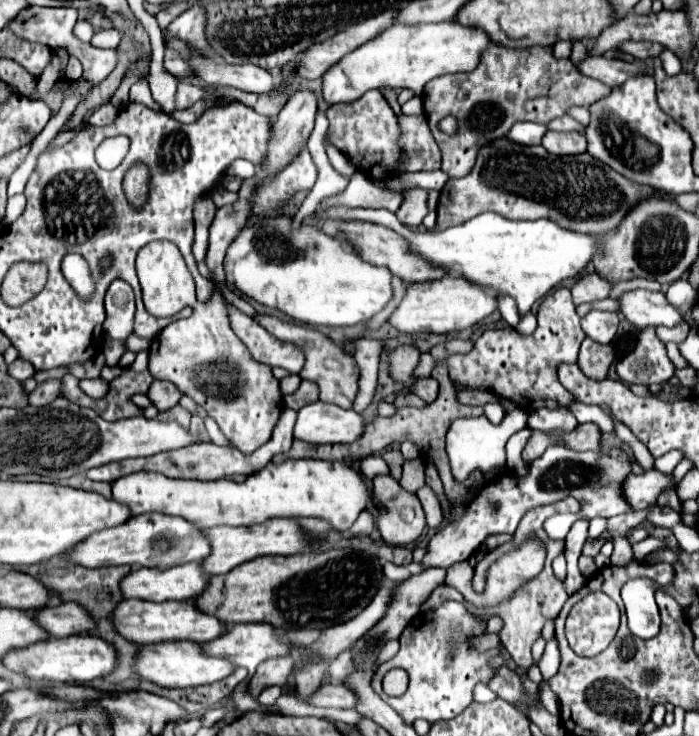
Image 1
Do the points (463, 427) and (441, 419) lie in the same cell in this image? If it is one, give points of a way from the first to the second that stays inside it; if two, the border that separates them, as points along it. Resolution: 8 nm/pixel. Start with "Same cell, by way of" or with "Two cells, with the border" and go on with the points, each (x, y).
Two cells, with the border (466, 481), (455, 481), (454, 475), (451, 473), (451, 466), (449, 465), (449, 458), (445, 449), (445, 437), (454, 420), (483, 415)

